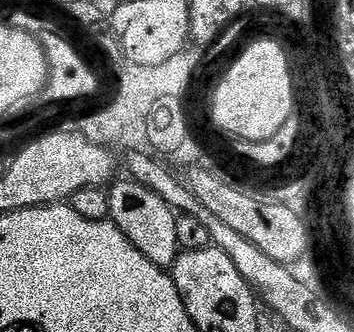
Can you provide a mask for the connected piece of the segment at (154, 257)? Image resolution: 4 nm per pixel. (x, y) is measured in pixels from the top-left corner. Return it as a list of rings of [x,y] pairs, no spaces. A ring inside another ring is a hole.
[[[129,177],[123,179],[121,183],[113,182],[108,191],[110,201],[108,214],[111,222],[115,223],[118,229],[122,229],[122,233],[126,233],[130,245],[134,245],[134,249],[138,249],[142,257],[154,261],[154,265],[171,269],[181,252],[175,224],[177,212],[173,211],[172,207],[148,185],[136,183]]]

